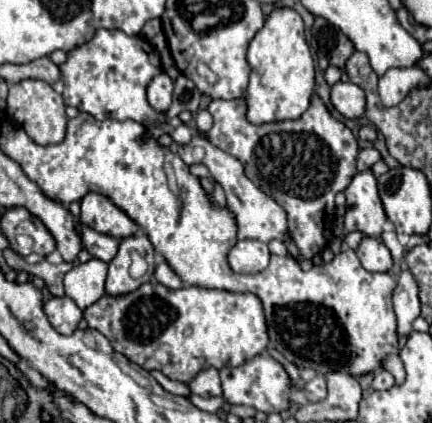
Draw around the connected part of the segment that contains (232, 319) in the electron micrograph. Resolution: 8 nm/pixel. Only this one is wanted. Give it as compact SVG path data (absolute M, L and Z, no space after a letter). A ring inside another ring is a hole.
M151 279L127 295L103 295L97 303L87 307L83 315L89 327L101 331L111 341L113 349L125 355L131 363L141 365L145 371L161 371L169 379L181 383L193 381L199 371L205 371L209 367L239 367L255 355L261 355L269 343L263 305L259 297L251 293L225 293L201 287L183 287L173 291Z

